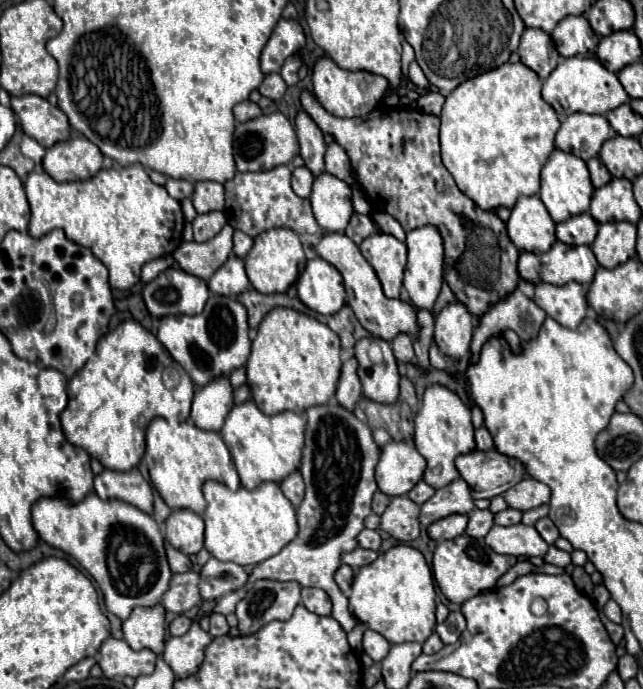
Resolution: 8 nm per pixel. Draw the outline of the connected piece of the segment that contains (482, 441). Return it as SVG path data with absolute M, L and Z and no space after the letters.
M486 427L476 429L476 449L478 451L490 451L492 447L494 447L494 443L492 443L492 437L490 437L488 429Z

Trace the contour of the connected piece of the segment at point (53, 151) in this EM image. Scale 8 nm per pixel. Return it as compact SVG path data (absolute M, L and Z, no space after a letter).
M78 135L46 149L42 165L54 181L84 181L92 179L102 169L102 161L102 151L92 141Z

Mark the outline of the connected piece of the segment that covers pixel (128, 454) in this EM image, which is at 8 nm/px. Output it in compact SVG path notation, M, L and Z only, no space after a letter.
M130 319L120 323L116 329L100 337L96 353L86 361L84 369L78 371L68 383L68 407L60 415L64 435L72 445L88 451L90 457L96 457L106 469L132 469L144 455L144 433L148 423L154 417L186 421L190 417L190 403L194 395L192 379L172 361L170 353L156 341L148 329L138 321Z

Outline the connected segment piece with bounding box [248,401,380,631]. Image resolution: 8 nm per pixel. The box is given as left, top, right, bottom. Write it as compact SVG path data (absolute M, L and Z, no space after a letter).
M336 401L310 407L306 415L306 443L300 463L306 497L296 511L300 531L278 555L254 567L248 585L256 579L276 579L298 581L302 587L320 587L332 599L332 617L344 631L350 631L358 621L348 609L348 599L334 583L334 571L340 567L340 555L358 545L356 535L364 529L364 517L370 513L372 495L378 489L374 467L380 457L380 447L374 443L370 427Z

